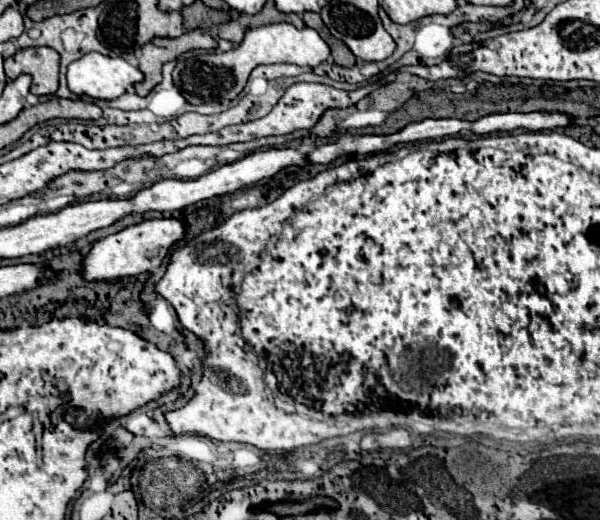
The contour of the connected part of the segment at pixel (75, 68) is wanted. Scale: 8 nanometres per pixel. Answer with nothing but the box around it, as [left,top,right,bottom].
[67,52,143,100]

